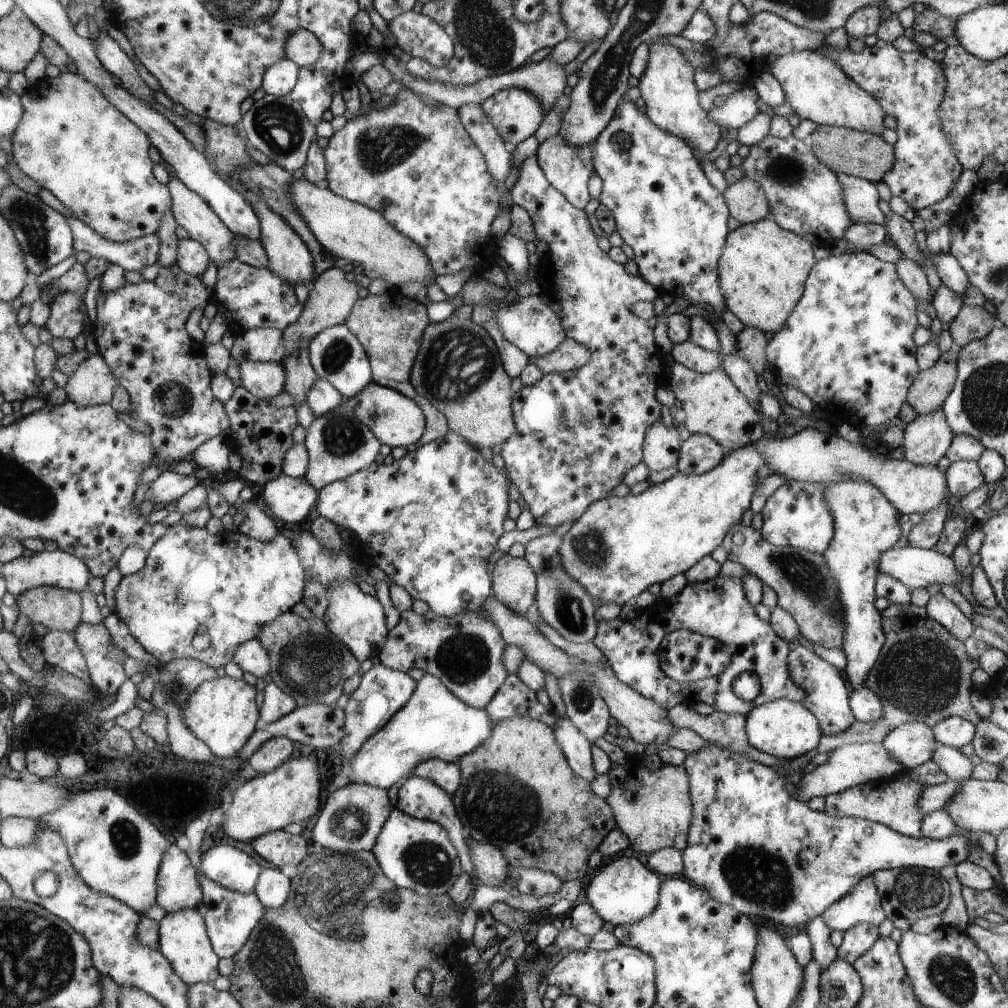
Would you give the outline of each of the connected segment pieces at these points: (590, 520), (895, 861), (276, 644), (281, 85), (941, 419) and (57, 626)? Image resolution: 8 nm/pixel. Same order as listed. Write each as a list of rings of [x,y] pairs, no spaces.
[[[755,442],[736,448],[724,456],[718,467],[698,475],[677,473],[670,479],[648,487],[638,495],[623,497],[608,495],[596,500],[562,536],[560,554],[562,566],[584,586],[586,592],[601,604],[616,602],[626,605],[628,600],[636,598],[652,584],[662,584],[676,574],[684,574],[706,554],[720,547],[728,530],[742,520],[744,512],[750,508],[750,502],[762,482],[772,476],[768,460],[754,448]]]
[[[708,744],[694,752],[694,754],[687,754],[683,763],[684,768],[687,770],[687,774],[690,777],[691,786],[691,800],[694,806],[694,818],[690,831],[687,833],[687,847],[683,852],[683,878],[687,878],[692,884],[698,885],[700,888],[705,888],[716,900],[732,906],[737,912],[743,913],[744,916],[751,917],[755,922],[776,922],[776,924],[784,924],[788,926],[790,931],[798,931],[800,926],[806,926],[810,923],[810,920],[814,920],[816,916],[820,916],[828,907],[838,902],[840,898],[848,895],[848,892],[852,891],[852,888],[856,887],[856,884],[860,883],[866,876],[874,875],[875,872],[884,869],[897,868],[927,868],[928,870],[934,870],[934,872],[940,872],[944,866],[958,866],[964,861],[968,861],[970,858],[970,842],[966,840],[966,831],[956,828],[956,832],[950,836],[950,838],[942,838],[942,840],[930,840],[924,835],[920,838],[912,838],[906,836],[903,833],[896,832],[895,829],[888,828],[887,825],[878,824],[866,819],[854,818],[854,817],[835,817],[830,816],[826,812],[816,812],[811,805],[794,798],[786,786],[784,786],[784,778],[769,766],[762,766],[758,762],[754,762],[749,759],[745,754],[738,754],[738,752],[732,752],[728,748],[722,748],[718,744]]]
[[[284,612],[272,620],[270,624],[264,624],[260,628],[257,639],[268,653],[270,659],[270,677],[288,696],[292,696],[298,707],[312,703],[331,705],[342,696],[344,682],[353,674],[360,671],[360,664],[347,645],[342,644],[339,636],[334,636],[328,630],[327,624],[320,618],[303,618],[293,612]]]
[[[288,58],[279,60],[267,68],[263,75],[263,88],[265,94],[274,96],[290,95],[290,92],[299,82],[300,67]]]
[[[942,410],[920,414],[902,429],[901,453],[904,459],[924,466],[937,466],[955,436]]]
[[[30,588],[16,602],[33,624],[42,624],[49,631],[73,632],[83,622],[81,593],[68,588]]]

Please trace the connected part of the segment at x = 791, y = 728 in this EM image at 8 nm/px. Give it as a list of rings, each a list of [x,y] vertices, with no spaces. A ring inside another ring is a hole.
[[[778,699],[768,701],[745,715],[745,733],[750,746],[765,756],[778,760],[794,760],[816,748],[823,738],[819,719],[802,703]]]

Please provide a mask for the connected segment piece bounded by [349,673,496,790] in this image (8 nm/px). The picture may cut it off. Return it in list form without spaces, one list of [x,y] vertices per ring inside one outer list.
[[[425,673],[418,684],[416,684],[415,692],[406,704],[392,716],[390,722],[372,734],[362,746],[360,750],[354,754],[352,762],[350,762],[350,782],[360,782],[360,784],[370,784],[370,786],[378,786],[382,790],[390,790],[394,784],[404,782],[410,774],[415,770],[418,764],[430,759],[445,760],[450,763],[458,763],[463,756],[474,752],[476,748],[480,748],[496,728],[496,722],[492,720],[492,716],[484,710],[484,708],[474,708],[471,705],[464,704],[437,676]]]

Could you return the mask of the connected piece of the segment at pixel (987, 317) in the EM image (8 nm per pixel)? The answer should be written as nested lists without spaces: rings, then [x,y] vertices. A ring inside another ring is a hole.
[[[964,305],[960,314],[950,323],[949,331],[954,346],[961,349],[964,345],[983,339],[994,328],[996,319],[984,307]]]

